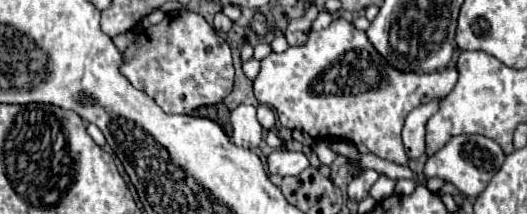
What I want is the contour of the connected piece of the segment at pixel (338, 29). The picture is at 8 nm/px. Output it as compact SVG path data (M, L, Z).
M335 19L329 27L311 31L303 45L265 57L253 91L259 103L275 107L287 129L301 129L319 141L337 137L365 145L381 159L407 165L409 159L401 141L405 117L421 103L447 97L455 83L457 69L453 65L429 75L393 69L369 43L365 31L357 31L345 19Z

